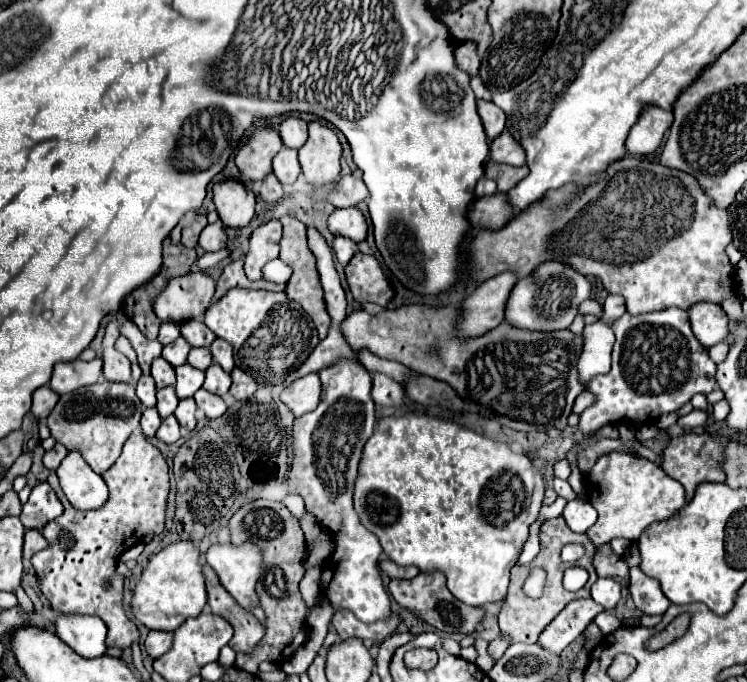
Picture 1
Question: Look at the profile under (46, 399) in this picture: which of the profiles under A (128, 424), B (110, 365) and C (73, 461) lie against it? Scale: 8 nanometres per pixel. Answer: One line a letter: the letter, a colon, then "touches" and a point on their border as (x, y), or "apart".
A: touches (53, 407)
B: apart
C: apart

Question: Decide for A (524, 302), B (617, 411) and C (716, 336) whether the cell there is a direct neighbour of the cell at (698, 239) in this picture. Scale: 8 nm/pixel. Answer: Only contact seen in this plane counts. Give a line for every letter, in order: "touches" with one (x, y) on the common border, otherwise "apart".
A: touches (555, 260)
B: touches (656, 311)
C: touches (705, 301)

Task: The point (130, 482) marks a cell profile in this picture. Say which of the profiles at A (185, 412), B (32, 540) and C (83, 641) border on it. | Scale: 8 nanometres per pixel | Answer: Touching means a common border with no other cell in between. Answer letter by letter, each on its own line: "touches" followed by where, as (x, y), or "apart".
A: apart
B: touches (43, 547)
C: touches (92, 615)

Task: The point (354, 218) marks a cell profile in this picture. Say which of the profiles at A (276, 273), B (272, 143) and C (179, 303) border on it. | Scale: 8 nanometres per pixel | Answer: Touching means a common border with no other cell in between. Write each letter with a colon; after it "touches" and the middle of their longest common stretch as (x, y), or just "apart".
A: apart
B: apart
C: apart

